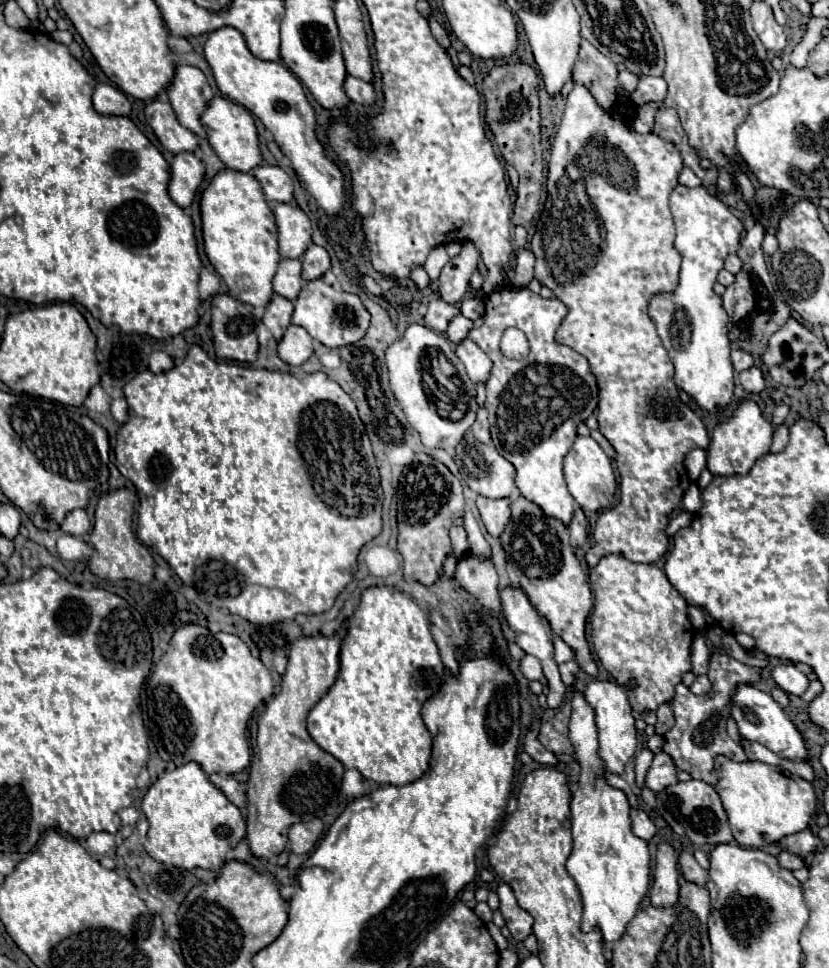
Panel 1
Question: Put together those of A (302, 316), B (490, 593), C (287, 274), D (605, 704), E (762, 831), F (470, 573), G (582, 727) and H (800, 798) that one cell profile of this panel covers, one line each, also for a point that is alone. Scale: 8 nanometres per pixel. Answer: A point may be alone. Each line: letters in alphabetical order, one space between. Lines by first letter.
A
B F
C
D
E H
G

